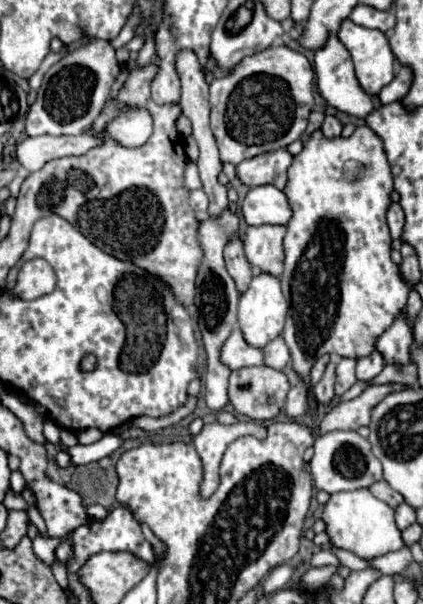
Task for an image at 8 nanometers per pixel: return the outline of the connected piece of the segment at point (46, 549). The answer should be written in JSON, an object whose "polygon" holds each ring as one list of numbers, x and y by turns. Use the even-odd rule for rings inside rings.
{"polygon":[[38,535,38,537,32,541,32,543,34,543,34,555,36,555,44,565,50,567,50,565,56,561,56,555,54,555,56,547,58,547,60,543,64,543,68,537,70,537,70,535,52,539,52,537,42,537,42,535]]}

